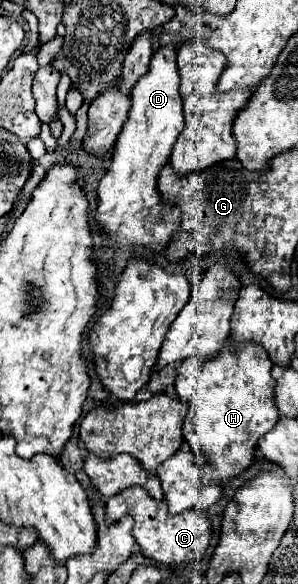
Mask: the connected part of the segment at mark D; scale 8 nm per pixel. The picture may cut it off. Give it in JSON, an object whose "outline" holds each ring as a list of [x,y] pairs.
{"outline":[[[167,45],[167,49],[157,49],[153,53],[149,71],[131,91],[133,105],[117,137],[111,167],[99,181],[99,207],[95,219],[111,235],[111,245],[145,245],[161,251],[181,227],[179,207],[165,203],[157,189],[159,171],[183,131],[183,103],[179,97],[179,67],[175,65],[175,57],[177,45]]]}

